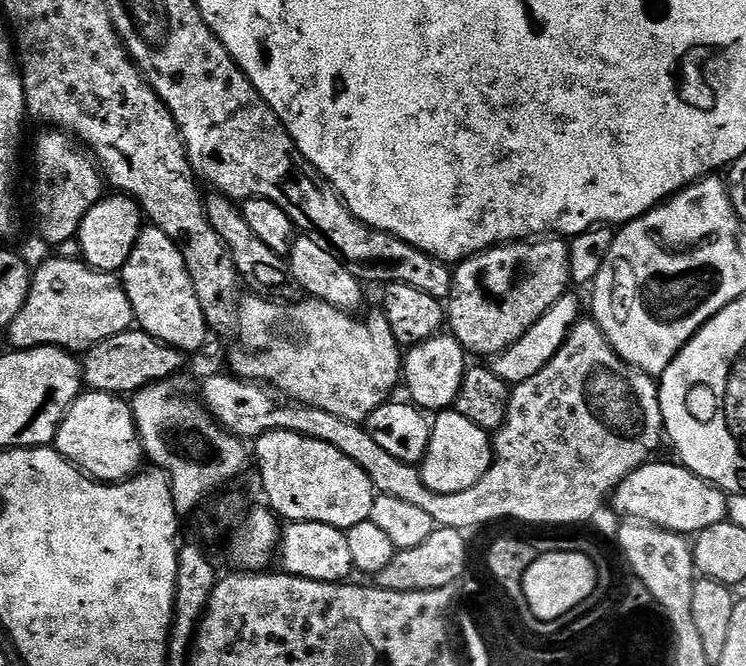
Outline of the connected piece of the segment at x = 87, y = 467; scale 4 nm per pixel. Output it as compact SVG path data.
M81 391L70 406L54 441L54 447L73 468L105 484L131 480L145 463L144 444L136 429L132 405L127 399L105 392Z

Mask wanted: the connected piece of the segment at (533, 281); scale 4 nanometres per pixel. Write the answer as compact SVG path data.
M536 238L531 242L513 242L489 248L487 252L479 252L469 260L462 260L455 265L452 274L452 292L446 301L446 324L451 335L464 348L465 353L476 356L495 358L506 351L558 298L569 291L572 284L570 274L569 241L564 238Z

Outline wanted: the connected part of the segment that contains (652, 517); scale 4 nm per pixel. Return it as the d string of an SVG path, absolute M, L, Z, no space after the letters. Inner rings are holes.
M649 462L643 464L638 470L628 475L610 497L611 507L616 507L624 515L636 522L652 524L655 528L665 528L671 532L679 532L682 536L691 537L706 531L710 526L718 526L728 520L729 497L716 485L708 483L689 468L679 462L673 464L656 464Z

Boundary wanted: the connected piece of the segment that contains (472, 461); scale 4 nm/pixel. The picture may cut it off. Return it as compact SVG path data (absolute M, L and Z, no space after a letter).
M445 410L431 421L432 437L422 463L419 475L431 492L458 494L470 490L492 465L493 437L482 426L474 426L470 418L462 418L454 410Z

